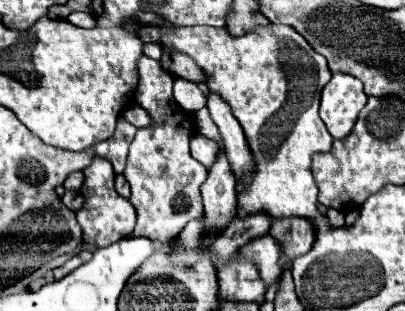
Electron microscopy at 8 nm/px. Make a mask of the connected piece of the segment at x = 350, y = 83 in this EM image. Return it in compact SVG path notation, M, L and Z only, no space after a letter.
M332 74L332 80L322 90L320 102L320 118L332 138L346 138L350 134L366 102L368 96L360 80L348 74Z

